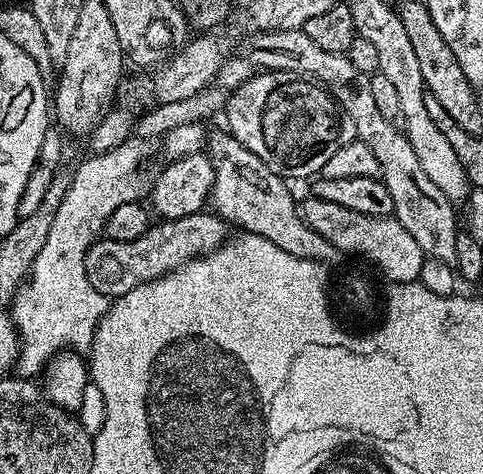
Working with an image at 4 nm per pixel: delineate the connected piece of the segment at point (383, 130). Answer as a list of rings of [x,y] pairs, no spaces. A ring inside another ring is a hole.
[[[301,28],[293,30],[273,30],[272,32],[256,31],[251,40],[249,57],[256,69],[273,72],[299,72],[303,76],[311,76],[319,80],[331,91],[333,98],[353,122],[355,135],[373,150],[373,158],[377,158],[379,176],[383,185],[389,190],[389,198],[393,198],[393,215],[395,219],[413,234],[417,246],[421,246],[424,257],[440,259],[454,265],[457,258],[457,234],[460,225],[455,225],[456,205],[441,192],[436,185],[421,170],[417,154],[413,152],[409,138],[404,129],[396,121],[387,120],[385,114],[377,107],[373,99],[373,86],[368,73],[359,72],[359,68],[350,59],[350,55],[321,50],[321,46],[309,38]]]

